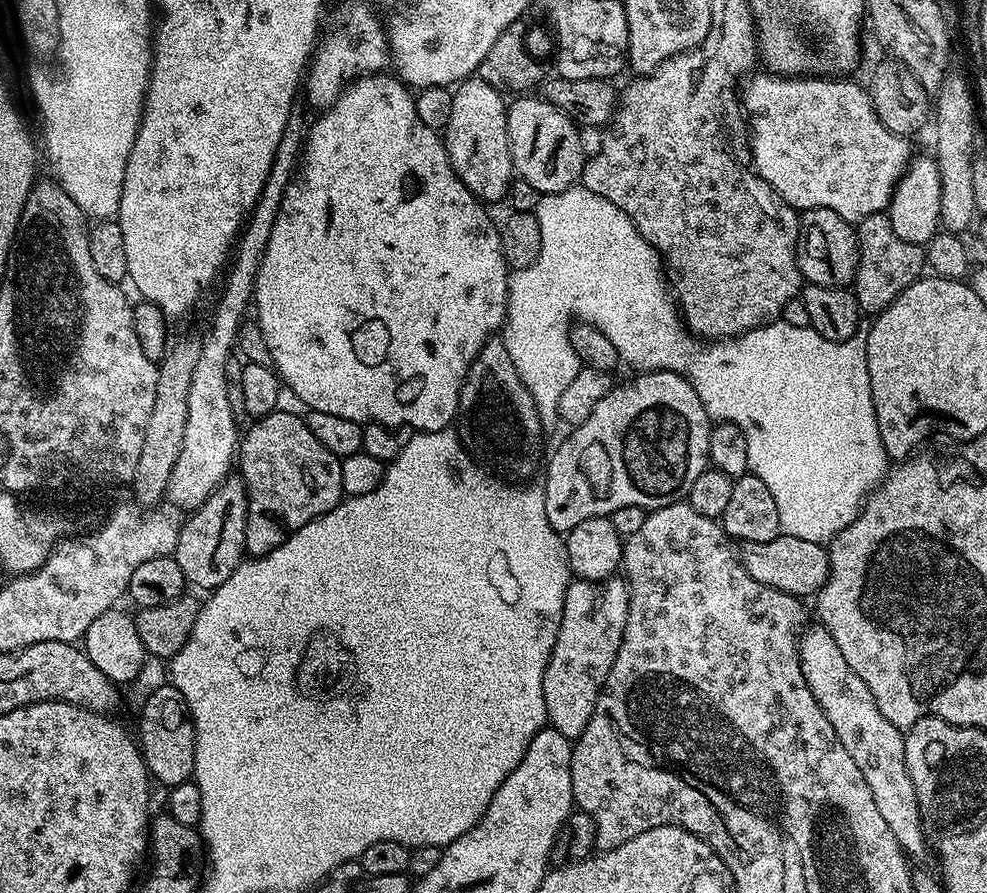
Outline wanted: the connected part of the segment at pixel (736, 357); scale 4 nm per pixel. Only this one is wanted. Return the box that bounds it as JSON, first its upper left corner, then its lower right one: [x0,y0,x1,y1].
[502,186,890,545]

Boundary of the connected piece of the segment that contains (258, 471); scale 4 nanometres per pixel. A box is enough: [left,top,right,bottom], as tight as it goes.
[238,410,345,557]

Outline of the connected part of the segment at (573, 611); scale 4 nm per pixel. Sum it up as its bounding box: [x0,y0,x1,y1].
[542,578,628,740]

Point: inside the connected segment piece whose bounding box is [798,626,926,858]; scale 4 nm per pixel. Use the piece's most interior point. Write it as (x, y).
(877, 746)

